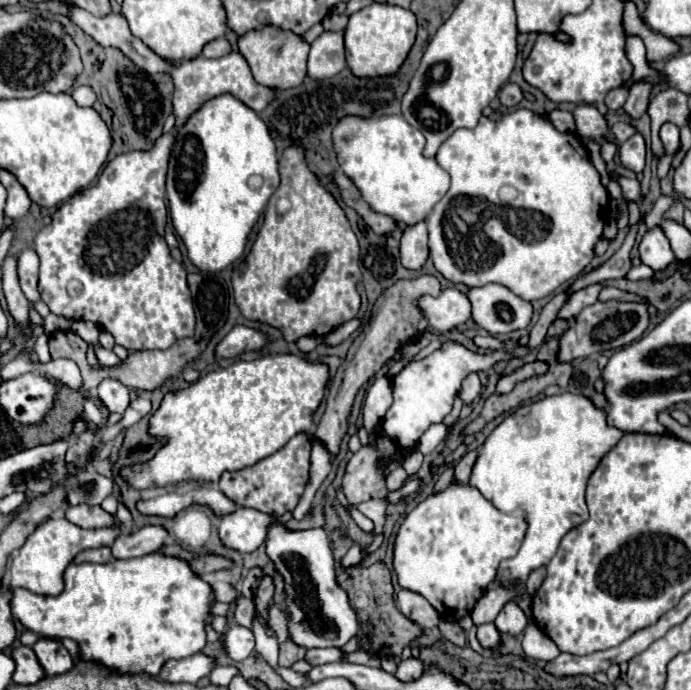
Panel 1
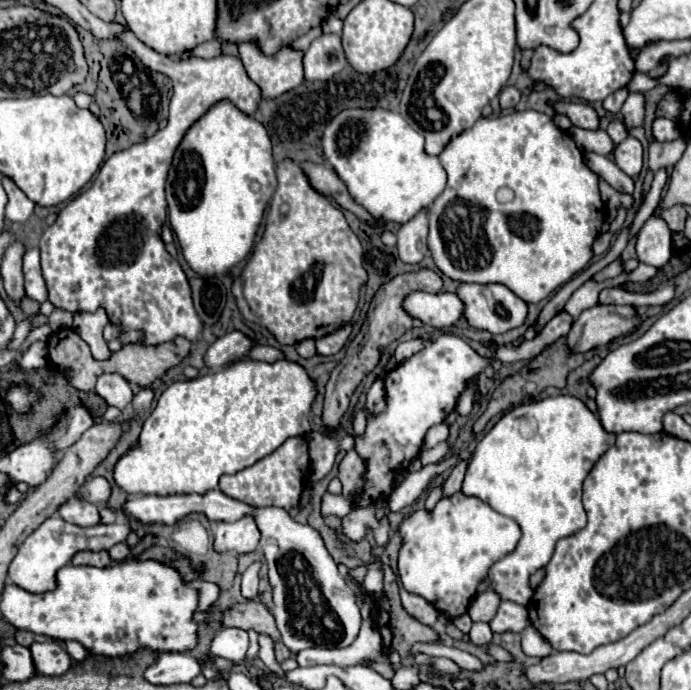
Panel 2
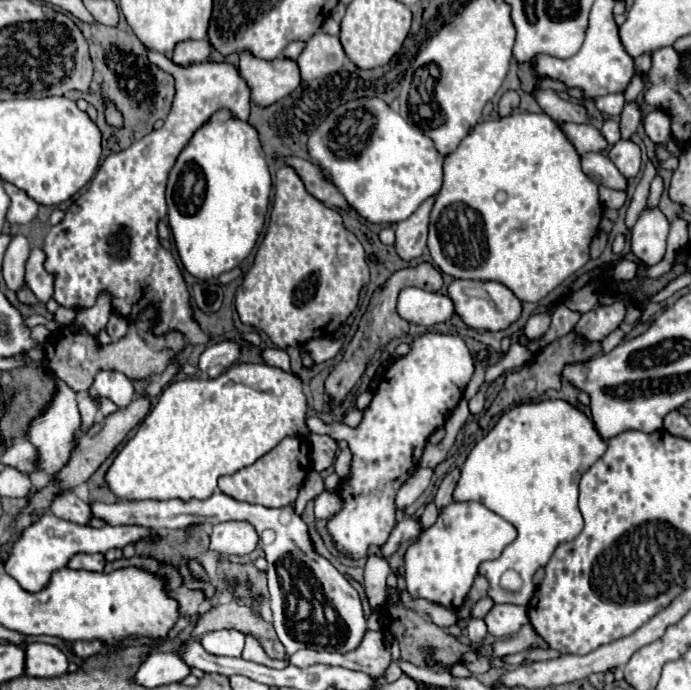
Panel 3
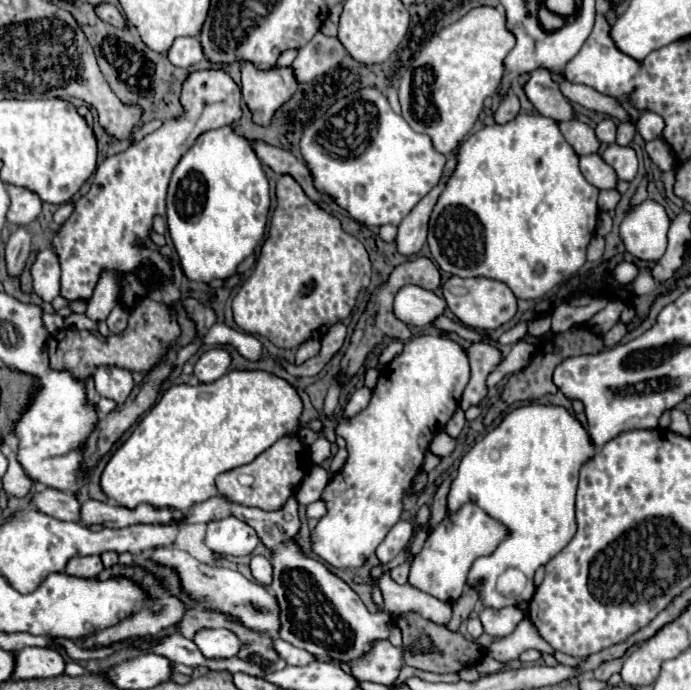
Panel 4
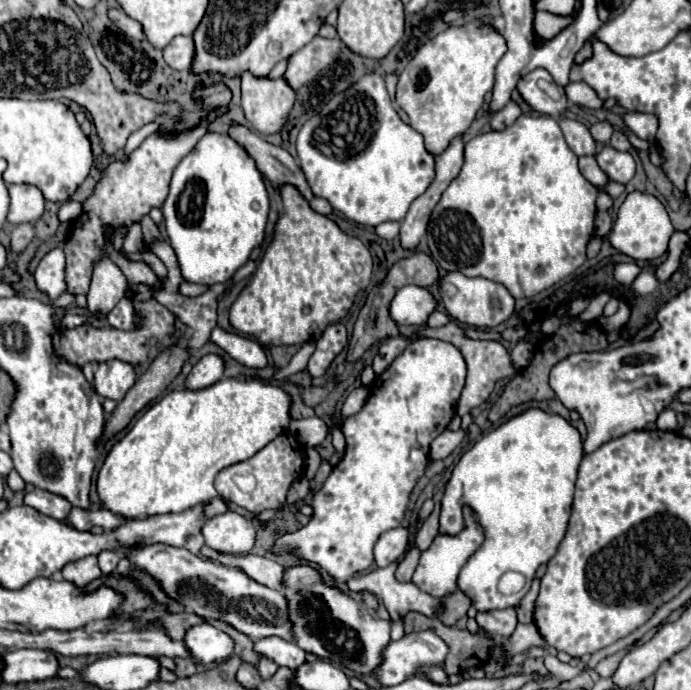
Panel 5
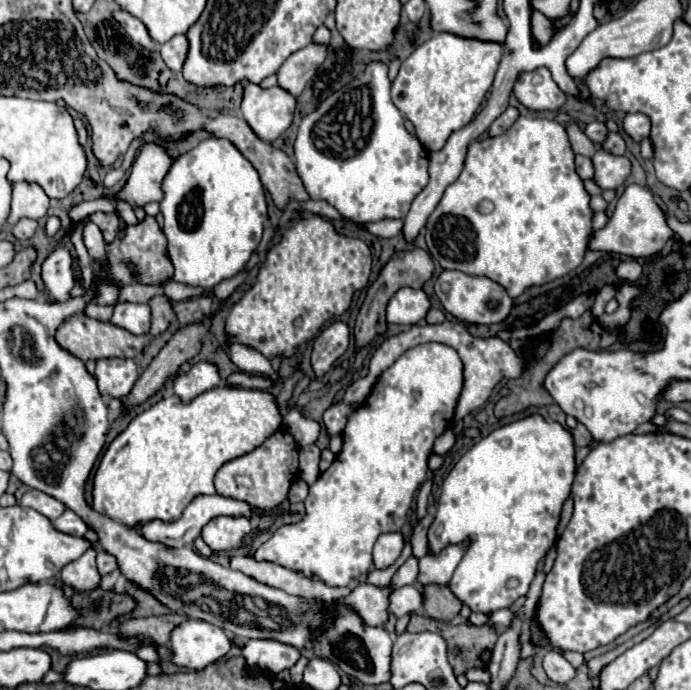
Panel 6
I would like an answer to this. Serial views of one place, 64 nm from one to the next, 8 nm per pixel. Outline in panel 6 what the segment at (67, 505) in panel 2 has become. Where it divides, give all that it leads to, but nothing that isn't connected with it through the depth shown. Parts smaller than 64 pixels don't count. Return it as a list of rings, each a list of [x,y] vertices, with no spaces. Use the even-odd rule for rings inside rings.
[[[28,490],[22,498],[20,498],[20,506],[26,506],[26,508],[34,508],[36,512],[40,512],[42,516],[54,520],[58,518],[66,506],[62,502],[58,502],[56,498],[40,492],[40,490]]]

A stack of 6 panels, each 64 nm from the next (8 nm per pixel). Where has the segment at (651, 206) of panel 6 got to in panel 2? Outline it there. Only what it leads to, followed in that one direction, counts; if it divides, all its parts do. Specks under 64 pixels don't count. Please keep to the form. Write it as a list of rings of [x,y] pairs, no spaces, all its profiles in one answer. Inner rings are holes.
[[[652,214],[636,234],[638,260],[656,268],[662,268],[672,256],[672,232],[666,220]]]

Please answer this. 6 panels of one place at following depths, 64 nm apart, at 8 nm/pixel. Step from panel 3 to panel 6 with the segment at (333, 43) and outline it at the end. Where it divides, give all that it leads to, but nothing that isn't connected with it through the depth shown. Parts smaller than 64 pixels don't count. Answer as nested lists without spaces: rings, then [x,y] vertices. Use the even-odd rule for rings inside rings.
[[[310,44],[300,52],[294,52],[278,70],[278,86],[290,92],[292,96],[300,96],[300,92],[324,60],[326,48],[320,44]]]

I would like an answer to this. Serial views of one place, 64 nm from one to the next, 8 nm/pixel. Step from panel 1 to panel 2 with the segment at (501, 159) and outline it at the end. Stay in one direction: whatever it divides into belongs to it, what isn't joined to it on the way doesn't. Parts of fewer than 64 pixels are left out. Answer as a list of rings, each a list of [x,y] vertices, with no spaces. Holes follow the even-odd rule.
[[[526,110],[526,112],[512,112],[512,114],[506,114],[506,116],[494,118],[494,120],[480,118],[470,130],[466,130],[460,136],[452,138],[452,142],[440,154],[440,164],[448,174],[448,182],[446,182],[444,192],[434,200],[432,208],[428,208],[428,218],[430,218],[428,248],[430,248],[430,254],[434,258],[434,264],[440,268],[442,274],[446,274],[446,276],[450,276],[452,280],[458,280],[458,282],[478,282],[478,284],[498,282],[498,284],[508,286],[524,302],[540,302],[548,294],[552,294],[558,286],[566,284],[576,272],[580,272],[588,266],[588,262],[592,258],[592,242],[600,234],[600,226],[604,222],[604,212],[606,212],[604,202],[602,202],[600,192],[598,192],[598,176],[584,164],[584,156],[576,148],[570,134],[560,130],[548,114]],[[500,188],[512,190],[510,206],[502,204],[498,200],[498,190]]]

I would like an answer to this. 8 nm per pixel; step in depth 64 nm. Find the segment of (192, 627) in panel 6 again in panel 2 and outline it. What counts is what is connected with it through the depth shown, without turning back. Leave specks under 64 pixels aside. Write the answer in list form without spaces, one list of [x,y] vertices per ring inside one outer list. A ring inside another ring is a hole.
[[[222,628],[210,642],[210,652],[234,662],[242,662],[248,650],[248,634],[240,628]]]

